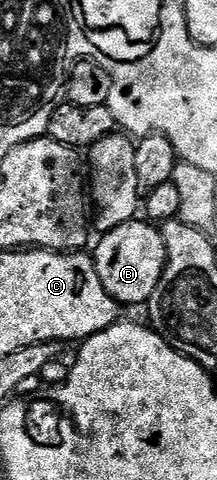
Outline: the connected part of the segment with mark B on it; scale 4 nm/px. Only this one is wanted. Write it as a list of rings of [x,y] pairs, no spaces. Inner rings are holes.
[[[137,218],[103,233],[99,239],[94,259],[98,276],[102,278],[108,293],[122,306],[147,305],[169,262],[163,231],[155,223]]]

